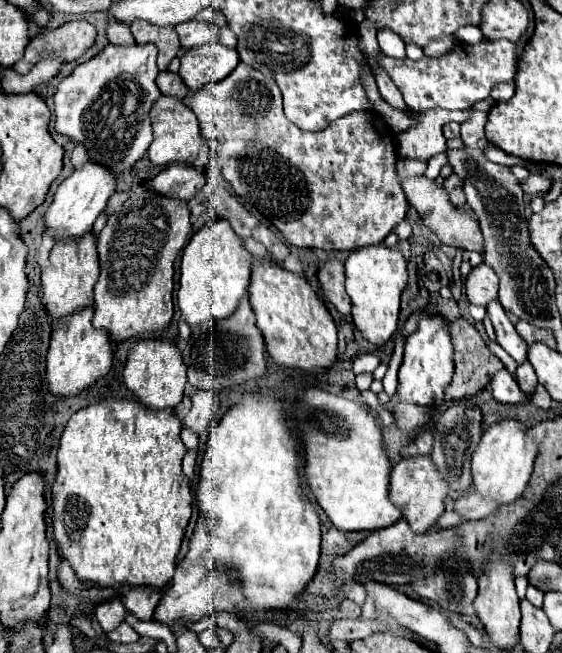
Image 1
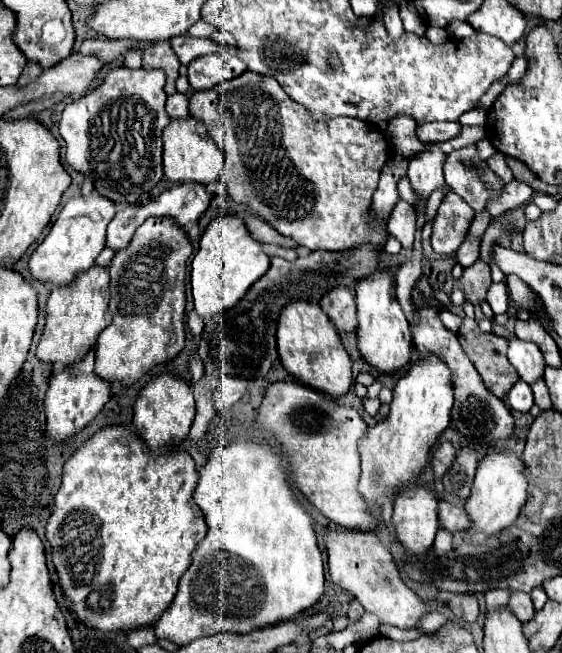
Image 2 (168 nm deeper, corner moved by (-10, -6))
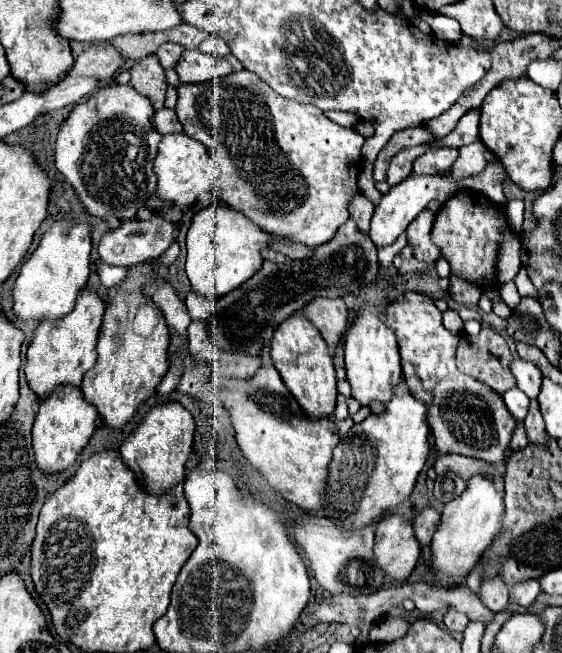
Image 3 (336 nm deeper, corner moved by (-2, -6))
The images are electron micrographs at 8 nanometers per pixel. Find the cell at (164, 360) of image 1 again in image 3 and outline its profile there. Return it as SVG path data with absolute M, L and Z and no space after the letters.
M162 401L146 413L146 417L136 425L136 429L120 445L120 455L128 467L146 483L152 493L164 493L178 481L184 481L184 463L192 451L194 419L188 409L178 401Z

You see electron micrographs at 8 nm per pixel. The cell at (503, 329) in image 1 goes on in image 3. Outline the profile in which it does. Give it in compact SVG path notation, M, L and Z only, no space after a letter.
M516 357L510 365L518 387L528 395L528 397L538 397L540 385L542 385L542 373L536 365L532 365L532 361L526 361L522 357Z

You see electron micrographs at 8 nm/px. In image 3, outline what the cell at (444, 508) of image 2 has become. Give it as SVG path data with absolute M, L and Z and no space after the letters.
M426 507L418 513L416 521L414 521L414 533L416 533L416 539L426 545L432 541L432 535L436 533L440 525L440 511L436 511L434 507Z

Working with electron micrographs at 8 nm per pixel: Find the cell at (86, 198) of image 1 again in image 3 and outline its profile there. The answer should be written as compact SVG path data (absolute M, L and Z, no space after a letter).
M58 219L44 233L36 251L20 267L14 283L14 311L22 319L58 319L72 311L78 291L86 285L92 253L92 225L72 219Z

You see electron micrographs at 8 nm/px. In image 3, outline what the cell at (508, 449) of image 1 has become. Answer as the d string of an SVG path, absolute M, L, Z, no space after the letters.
M474 475L464 493L454 497L444 505L442 519L438 531L432 539L432 569L440 583L456 583L460 585L462 579L474 569L480 555L488 549L492 539L502 529L504 519L504 489L496 485L492 479L484 475Z

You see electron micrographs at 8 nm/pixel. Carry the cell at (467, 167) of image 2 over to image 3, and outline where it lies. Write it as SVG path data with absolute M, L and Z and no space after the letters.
M430 149L414 161L414 173L420 175L442 175L452 169L458 159L458 149Z

